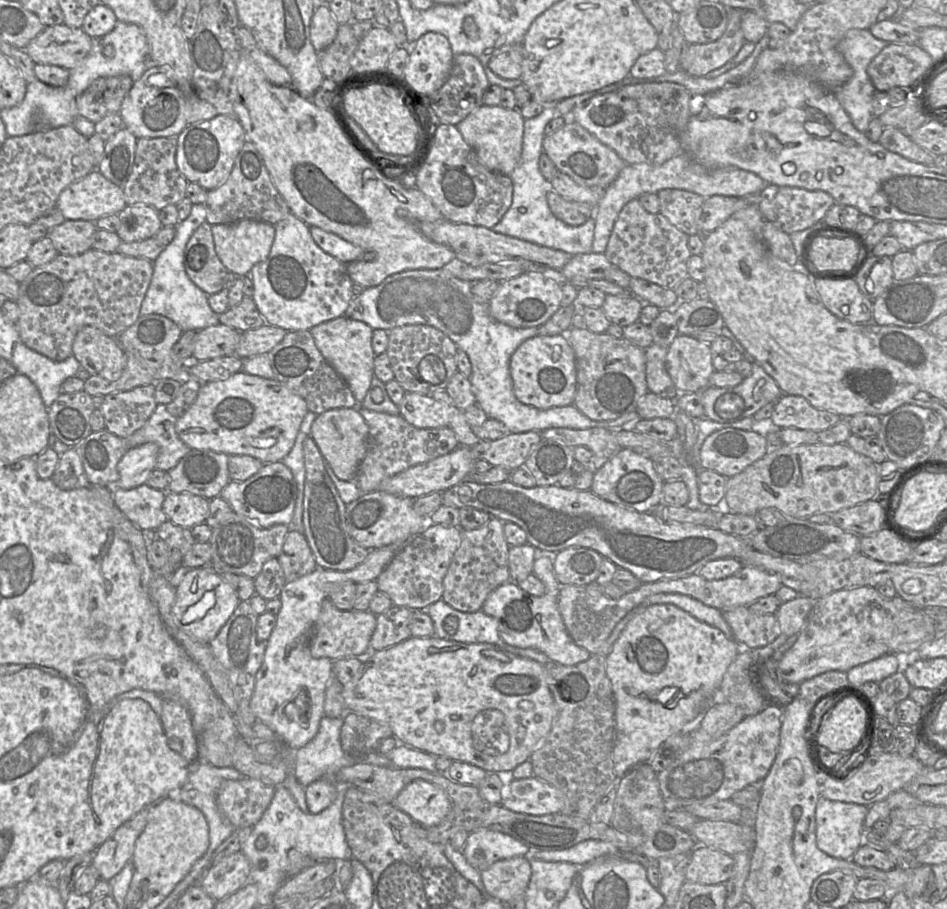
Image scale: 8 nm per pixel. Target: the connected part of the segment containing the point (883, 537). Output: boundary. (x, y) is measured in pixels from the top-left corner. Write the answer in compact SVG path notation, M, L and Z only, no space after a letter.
M884 528L877 533L860 538L860 552L862 554L887 564L908 563L914 547L915 545L899 539Z

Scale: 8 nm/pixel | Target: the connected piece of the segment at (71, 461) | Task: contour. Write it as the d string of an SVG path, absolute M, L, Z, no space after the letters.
M70 448L60 456L51 479L57 487L63 490L90 485L85 482L84 467L75 448Z

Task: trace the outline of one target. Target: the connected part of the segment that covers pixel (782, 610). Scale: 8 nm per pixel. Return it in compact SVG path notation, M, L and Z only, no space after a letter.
M806 596L782 603L775 616L778 621L778 635L798 635L810 614L814 601Z

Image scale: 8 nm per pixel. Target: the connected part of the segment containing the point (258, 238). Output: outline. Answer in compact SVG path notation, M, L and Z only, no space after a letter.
M243 219L227 224L212 225L215 250L223 265L234 275L250 276L251 269L266 260L275 238L275 225Z

